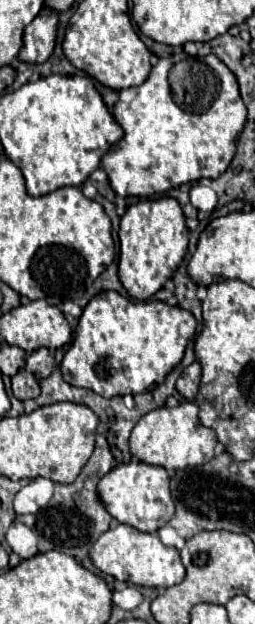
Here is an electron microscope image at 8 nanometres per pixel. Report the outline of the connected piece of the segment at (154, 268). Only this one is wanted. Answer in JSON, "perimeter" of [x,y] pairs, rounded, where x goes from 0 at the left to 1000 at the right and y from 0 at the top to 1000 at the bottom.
{"perimeter":[[[667,317],[557,321],[518,327],[471,353],[471,426],[463,442],[502,471],[533,481],[580,481],[604,474],[659,446],[690,436],[737,401],[737,365],[722,359],[706,327]]]}

